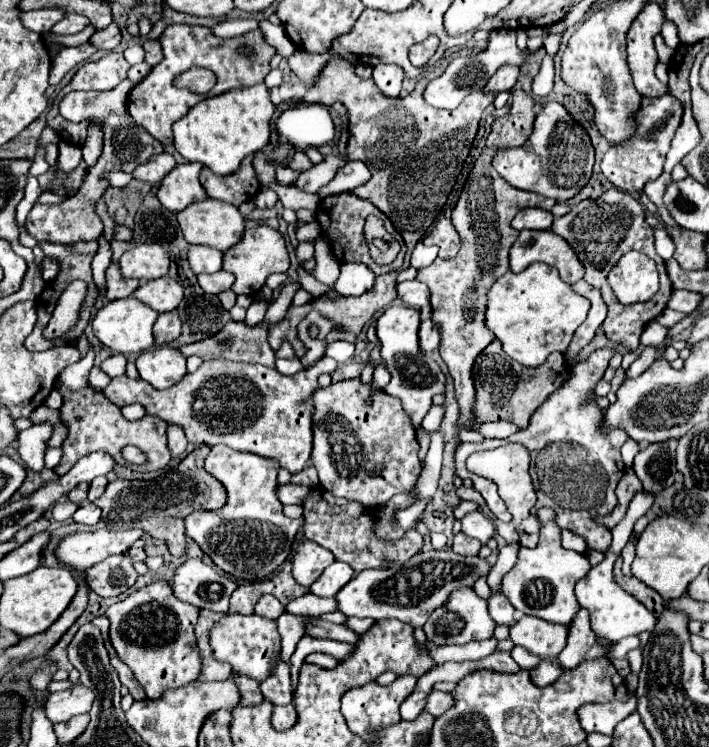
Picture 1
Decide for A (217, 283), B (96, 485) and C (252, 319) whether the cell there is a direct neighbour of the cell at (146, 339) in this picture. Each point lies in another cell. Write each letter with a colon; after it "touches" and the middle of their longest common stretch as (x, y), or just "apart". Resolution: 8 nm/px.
A: apart
B: apart
C: apart

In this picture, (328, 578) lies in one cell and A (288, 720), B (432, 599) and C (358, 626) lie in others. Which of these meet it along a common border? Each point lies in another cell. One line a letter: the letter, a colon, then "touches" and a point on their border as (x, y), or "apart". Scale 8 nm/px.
A: apart
B: touches (344, 585)
C: apart

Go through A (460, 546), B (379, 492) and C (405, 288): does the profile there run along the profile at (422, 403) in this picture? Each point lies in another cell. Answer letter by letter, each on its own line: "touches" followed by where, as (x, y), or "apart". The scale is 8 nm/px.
A: apart
B: touches (401, 407)
C: touches (408, 305)

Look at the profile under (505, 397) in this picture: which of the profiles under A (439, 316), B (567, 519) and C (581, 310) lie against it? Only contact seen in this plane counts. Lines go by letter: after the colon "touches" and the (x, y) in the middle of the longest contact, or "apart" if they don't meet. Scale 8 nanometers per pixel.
A: touches (472, 379)
B: touches (547, 398)
C: touches (522, 363)

